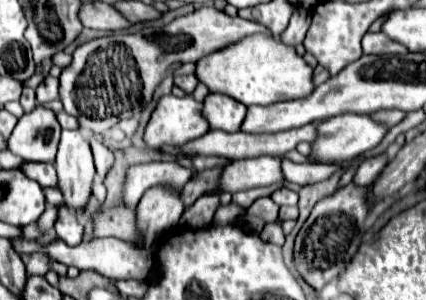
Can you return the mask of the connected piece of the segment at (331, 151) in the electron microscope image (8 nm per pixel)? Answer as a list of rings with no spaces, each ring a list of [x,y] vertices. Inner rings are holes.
[[[343,113],[337,117],[329,117],[327,121],[323,121],[323,125],[319,125],[319,137],[311,145],[313,147],[311,159],[317,159],[321,163],[341,163],[341,161],[353,159],[359,153],[375,149],[385,139],[387,133],[389,133],[389,127],[371,119],[371,115]]]

